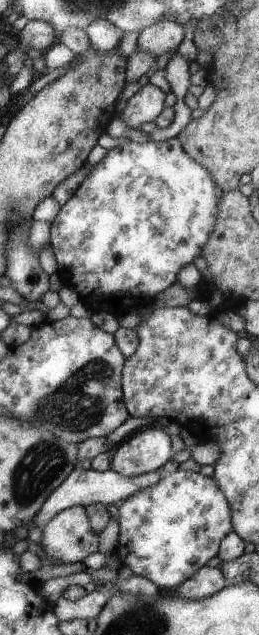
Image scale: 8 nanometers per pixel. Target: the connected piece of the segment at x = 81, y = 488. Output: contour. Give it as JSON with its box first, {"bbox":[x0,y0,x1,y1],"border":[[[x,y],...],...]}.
{"bbox":[32,468,160,528],"border":[[[92,468],[86,472],[76,470],[48,495],[48,498],[46,498],[42,506],[34,514],[32,522],[35,526],[42,528],[43,524],[50,520],[57,512],[74,505],[83,507],[86,504],[90,504],[90,502],[102,502],[104,506],[111,504],[118,507],[121,501],[132,496],[132,493],[149,486],[154,486],[154,483],[157,483],[160,479],[156,471],[150,471],[135,477],[123,477],[110,469],[104,472],[98,472]]]}

